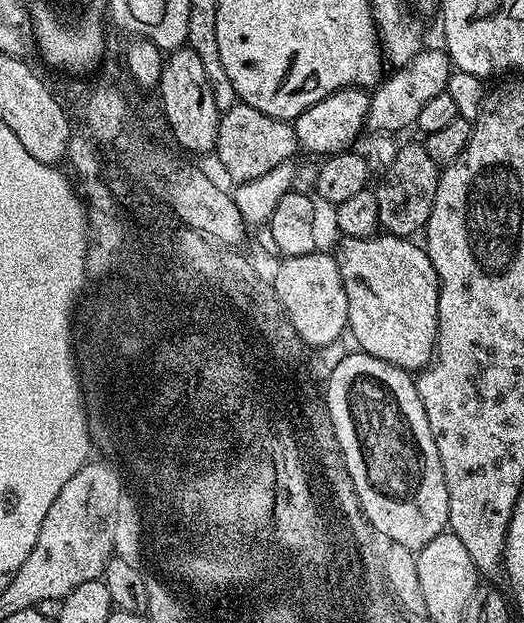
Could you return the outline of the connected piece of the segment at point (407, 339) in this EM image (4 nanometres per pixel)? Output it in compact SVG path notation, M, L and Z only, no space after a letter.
M375 235L356 239L355 237L342 237L340 243L342 246L336 249L340 275L344 279L344 295L348 295L348 326L349 336L354 336L354 341L361 352L372 355L376 359L384 359L396 367L407 371L421 371L430 364L434 356L434 344L438 338L438 276L434 270L433 263L428 259L425 248L421 244L413 245L413 240L405 237L396 237L391 235Z

